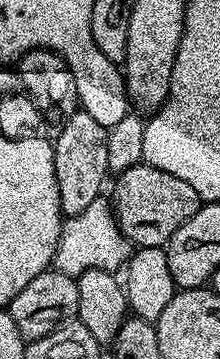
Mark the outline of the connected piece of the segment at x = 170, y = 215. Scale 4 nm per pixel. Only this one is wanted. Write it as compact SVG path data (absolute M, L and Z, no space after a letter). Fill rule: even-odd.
M140 164L121 172L114 179L115 191L109 194L115 222L132 247L162 246L199 210L201 200L197 191L183 179L182 173L170 174L159 166Z

